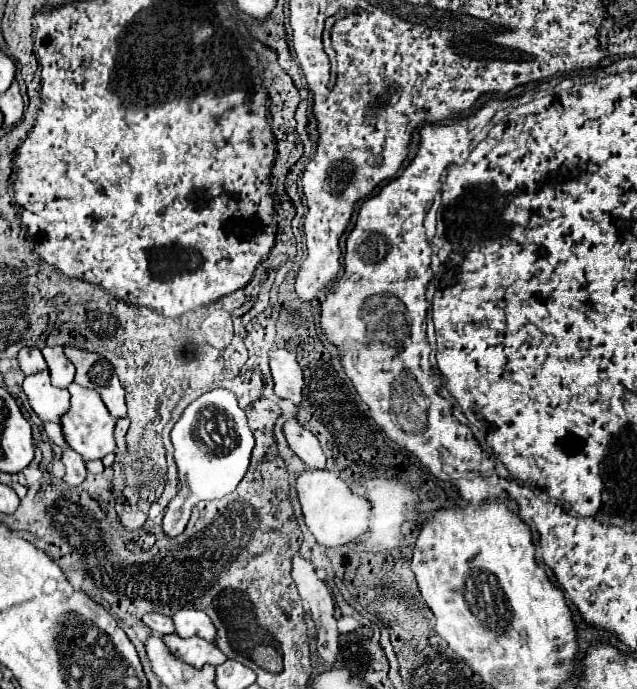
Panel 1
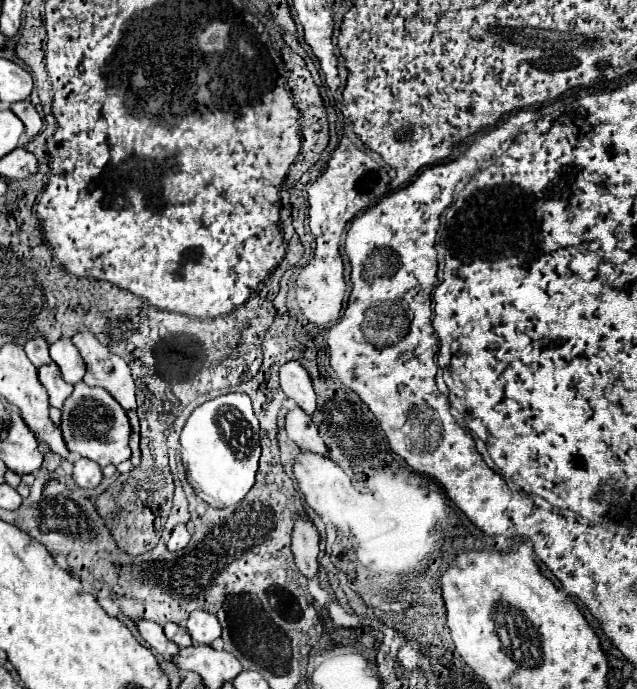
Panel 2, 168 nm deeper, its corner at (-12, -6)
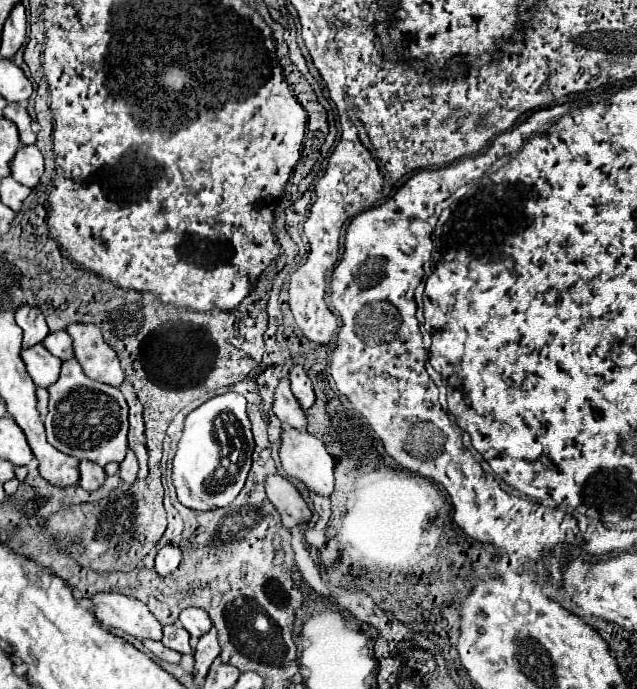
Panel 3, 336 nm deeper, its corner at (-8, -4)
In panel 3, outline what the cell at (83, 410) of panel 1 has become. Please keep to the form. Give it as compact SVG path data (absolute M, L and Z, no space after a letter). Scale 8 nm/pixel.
M76 360L72 362L64 362L62 364L62 372L56 384L52 384L48 388L50 392L50 404L48 404L48 416L44 418L46 424L46 436L48 442L58 448L60 452L74 456L78 460L92 460L100 466L106 466L108 462L122 462L128 450L128 442L126 442L126 434L128 434L128 404L124 400L124 396L120 394L118 388L90 380L80 364Z

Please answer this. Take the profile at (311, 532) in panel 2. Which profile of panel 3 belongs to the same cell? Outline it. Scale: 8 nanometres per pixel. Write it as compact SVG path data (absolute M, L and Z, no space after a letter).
M272 474L266 478L266 496L280 512L284 528L292 530L294 526L310 522L312 512L308 504L302 500L298 490L284 476Z

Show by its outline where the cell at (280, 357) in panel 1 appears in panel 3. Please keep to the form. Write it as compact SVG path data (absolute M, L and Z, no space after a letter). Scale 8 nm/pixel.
M294 366L290 370L290 386L292 386L292 394L300 402L302 410L308 410L314 404L314 390L312 390L312 382L306 376L302 366Z

